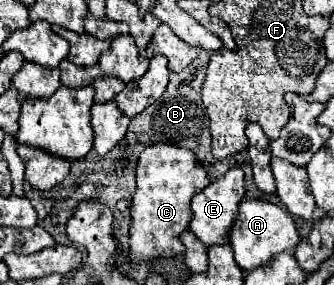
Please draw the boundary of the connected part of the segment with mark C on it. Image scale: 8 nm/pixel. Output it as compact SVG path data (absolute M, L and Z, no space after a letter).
M153 144L147 146L137 162L137 190L131 200L129 258L133 262L153 258L181 258L185 246L179 234L191 222L191 198L209 184L209 176L187 148Z

